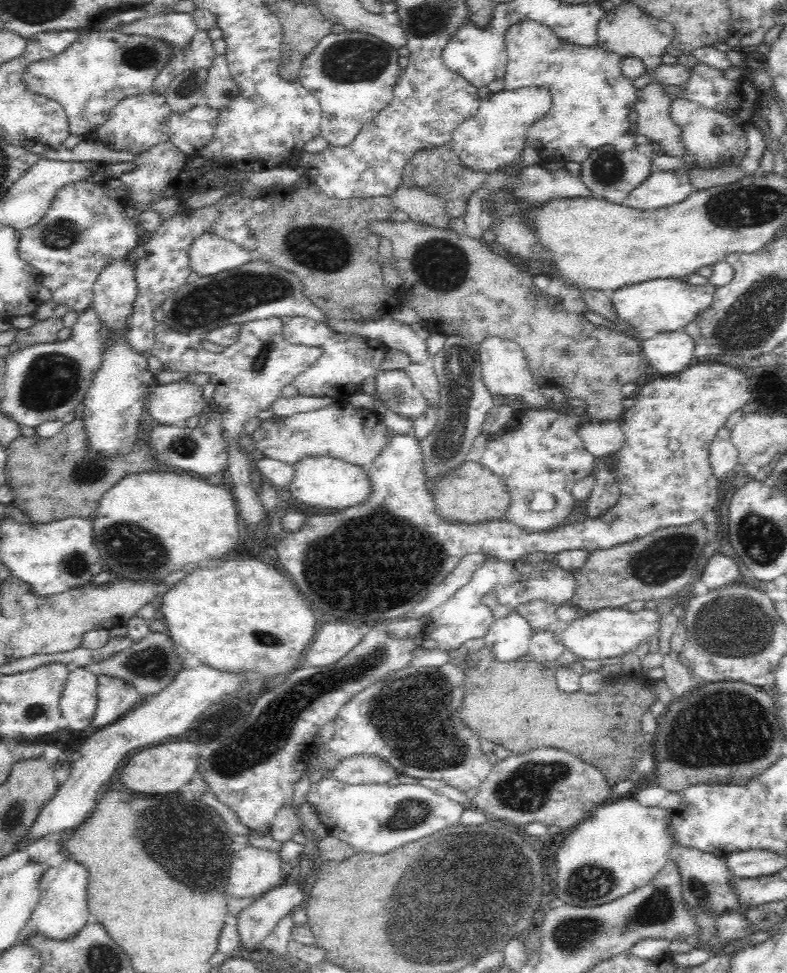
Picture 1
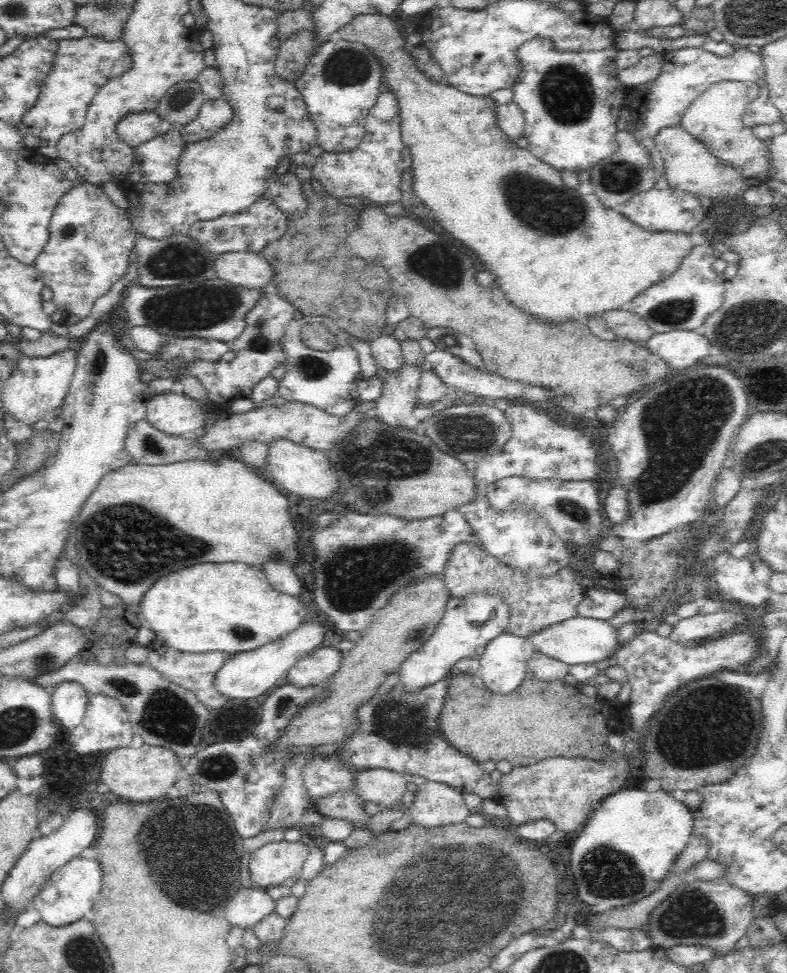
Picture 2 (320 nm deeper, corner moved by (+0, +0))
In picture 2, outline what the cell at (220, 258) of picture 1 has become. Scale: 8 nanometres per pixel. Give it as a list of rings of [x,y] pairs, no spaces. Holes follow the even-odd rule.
[[[226,253],[216,256],[214,268],[220,280],[243,289],[266,290],[273,284],[273,267],[262,253]]]

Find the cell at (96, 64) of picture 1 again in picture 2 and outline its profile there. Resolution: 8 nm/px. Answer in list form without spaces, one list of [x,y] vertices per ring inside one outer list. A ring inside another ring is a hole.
[[[82,37],[58,41],[54,65],[39,89],[36,102],[15,125],[22,135],[32,134],[44,143],[55,144],[58,138],[78,130],[97,90],[112,78],[131,68],[131,57],[124,41],[106,42],[99,38]]]

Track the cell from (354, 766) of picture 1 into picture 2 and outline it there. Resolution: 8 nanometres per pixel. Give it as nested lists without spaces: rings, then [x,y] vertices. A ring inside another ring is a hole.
[[[365,769],[355,772],[355,790],[354,792],[363,800],[363,802],[373,802],[383,808],[401,807],[401,800],[406,794],[408,786],[408,776],[404,773],[392,772],[386,769]]]

